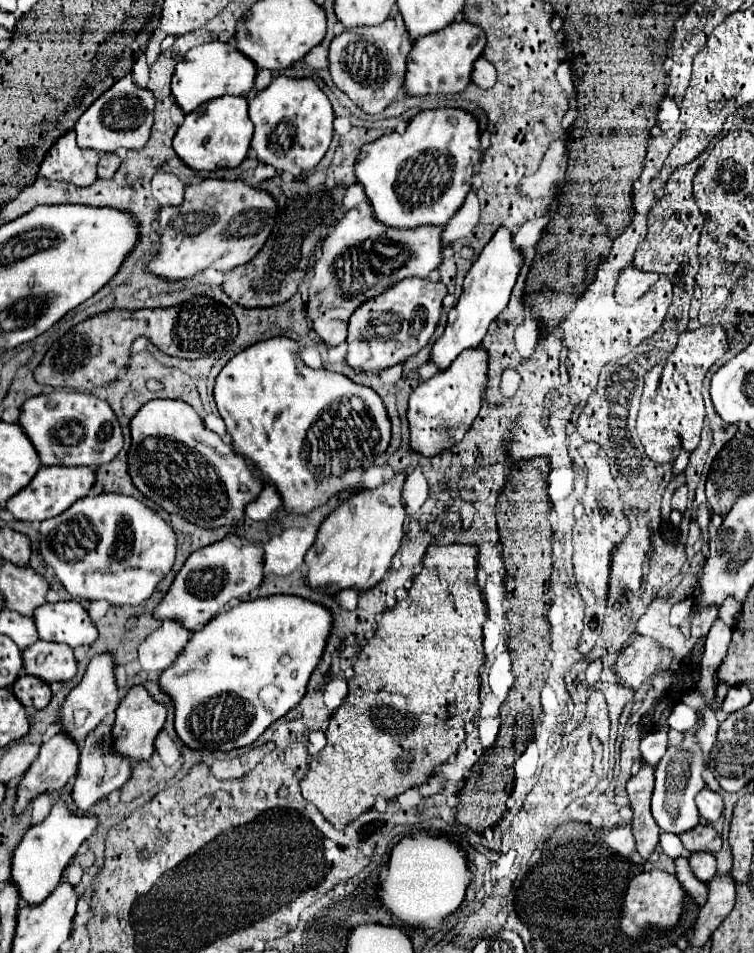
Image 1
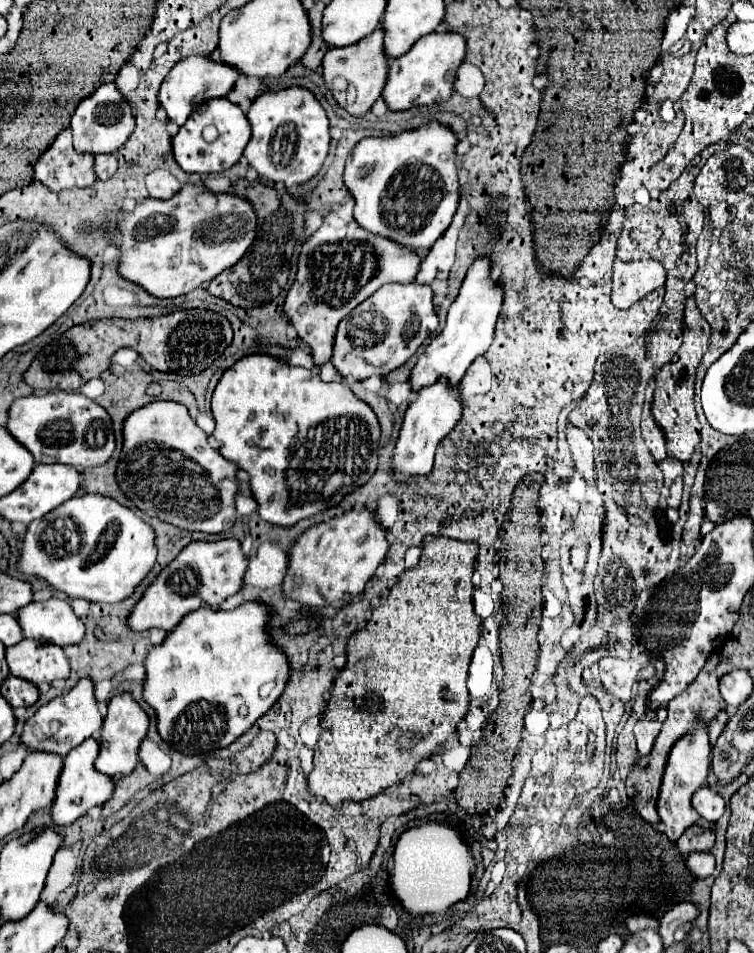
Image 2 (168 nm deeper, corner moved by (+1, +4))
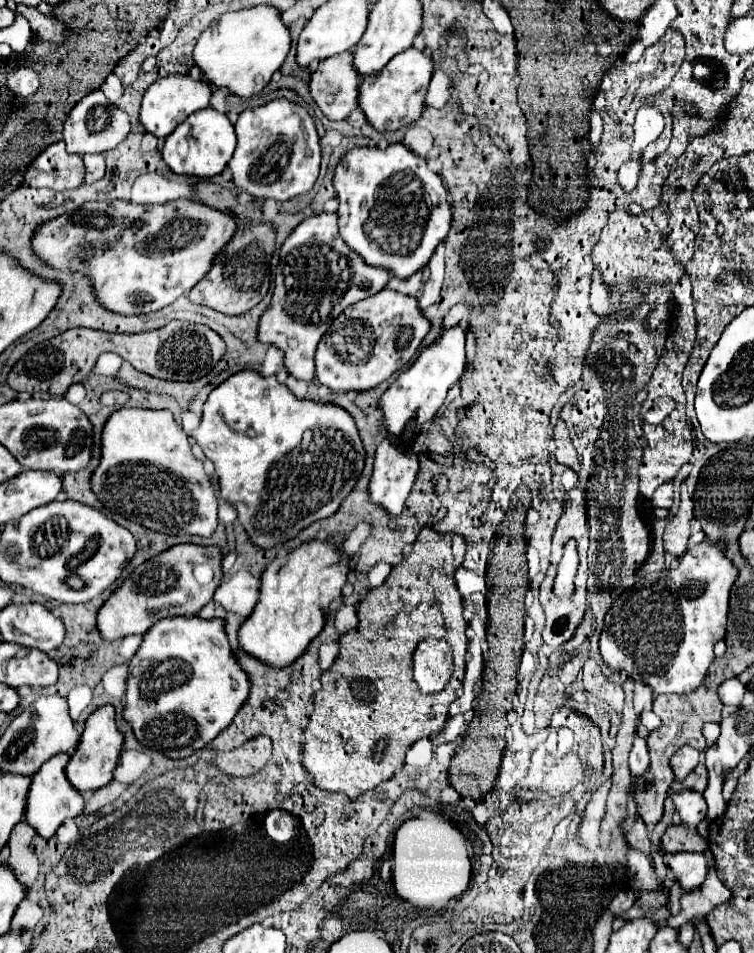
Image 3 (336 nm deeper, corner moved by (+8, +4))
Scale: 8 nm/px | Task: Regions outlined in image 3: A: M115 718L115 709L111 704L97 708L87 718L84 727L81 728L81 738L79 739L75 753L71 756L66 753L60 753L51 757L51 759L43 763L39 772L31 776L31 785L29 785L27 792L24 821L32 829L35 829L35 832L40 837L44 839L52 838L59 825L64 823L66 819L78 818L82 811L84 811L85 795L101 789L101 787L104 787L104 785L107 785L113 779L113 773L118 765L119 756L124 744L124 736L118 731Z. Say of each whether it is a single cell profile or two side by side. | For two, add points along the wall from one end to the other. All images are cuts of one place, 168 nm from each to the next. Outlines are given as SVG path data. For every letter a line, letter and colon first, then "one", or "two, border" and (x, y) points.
A: two, border (70, 756), (64, 767), (64, 772), (70, 784), (84, 795)

